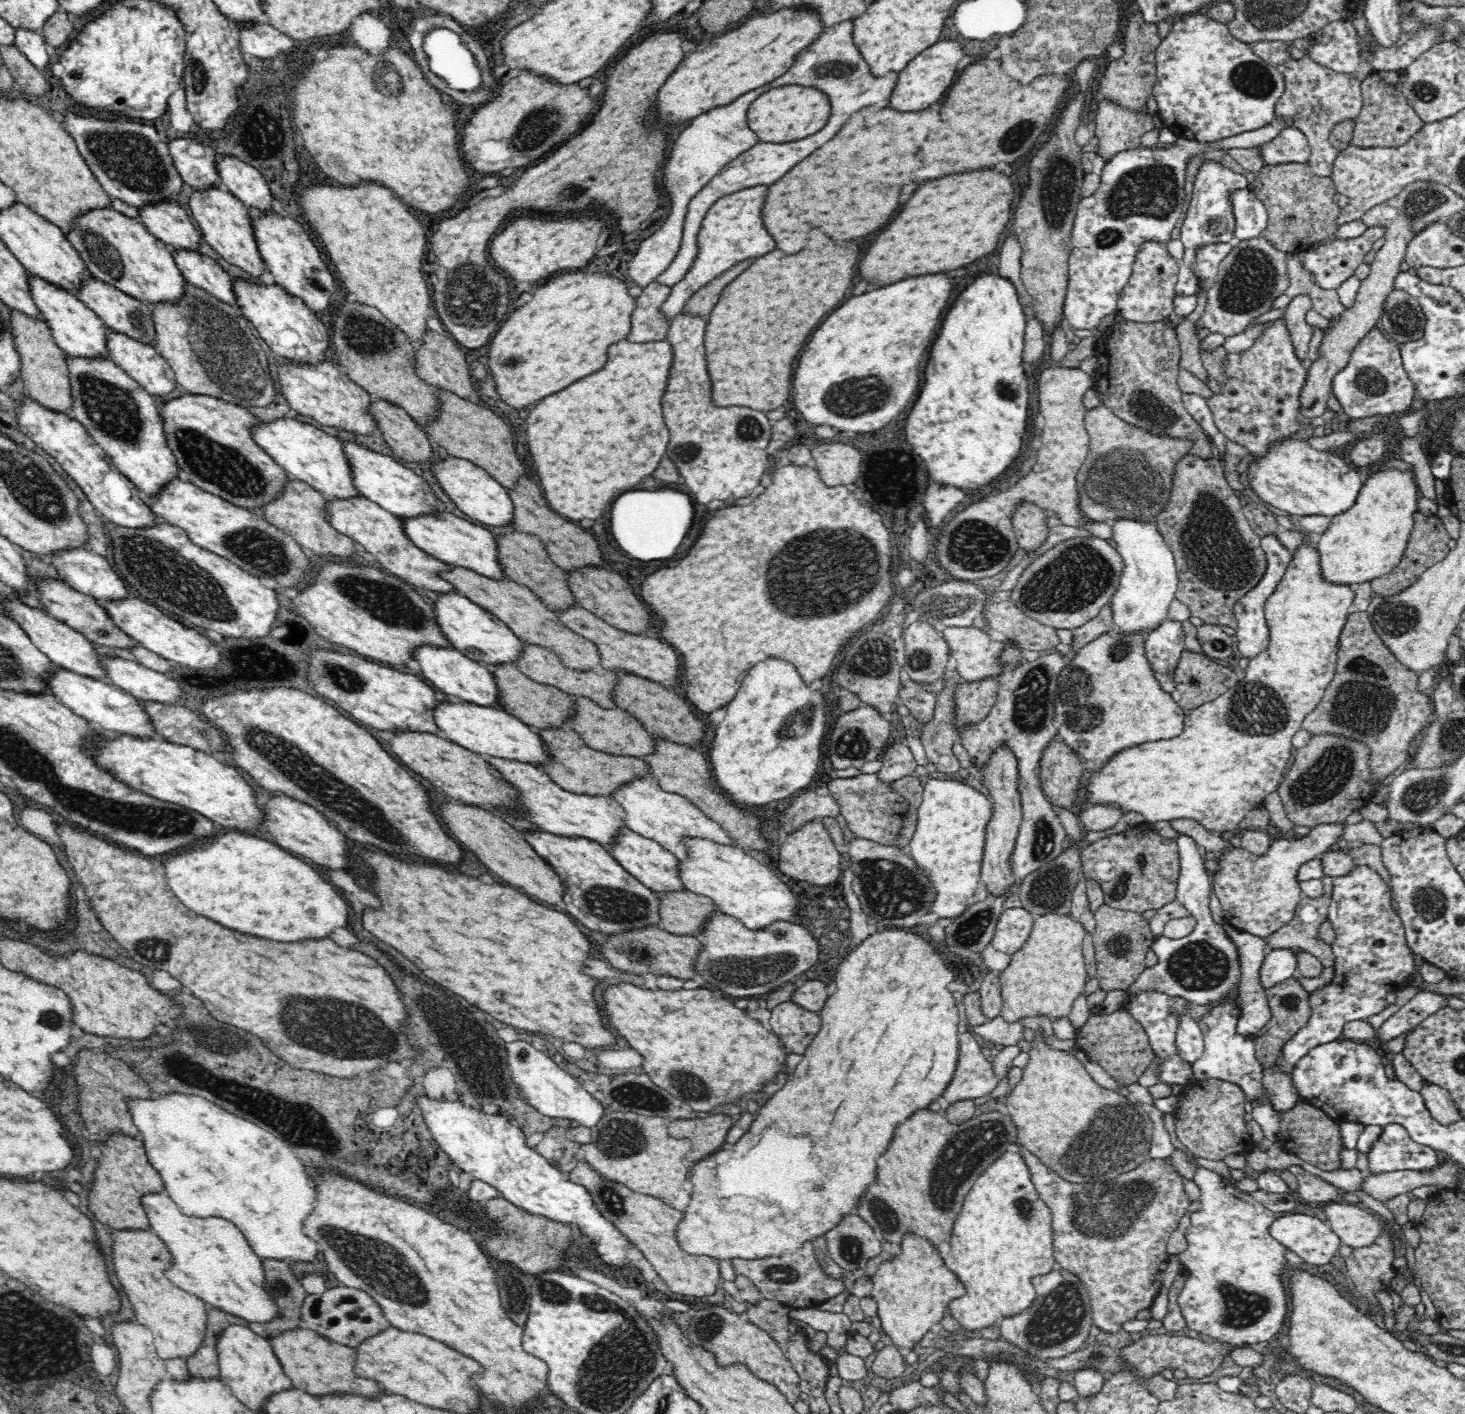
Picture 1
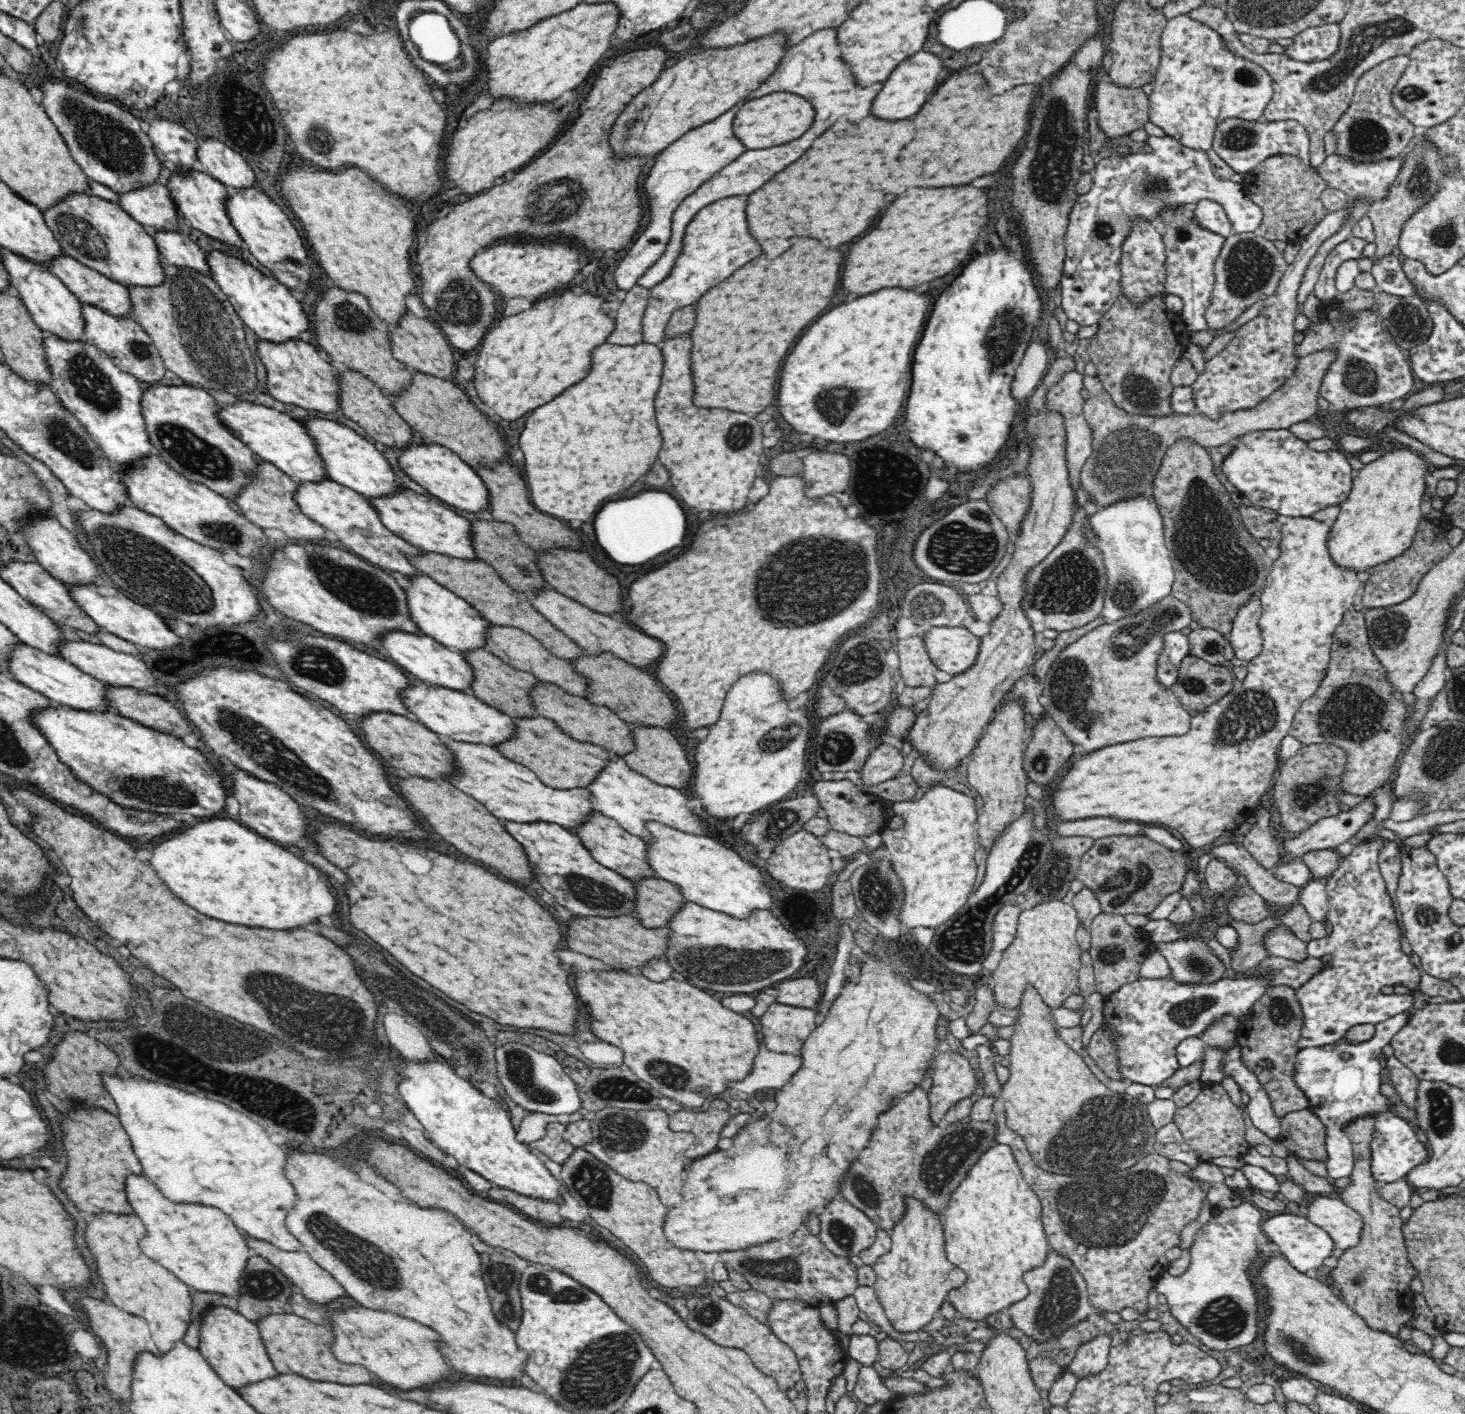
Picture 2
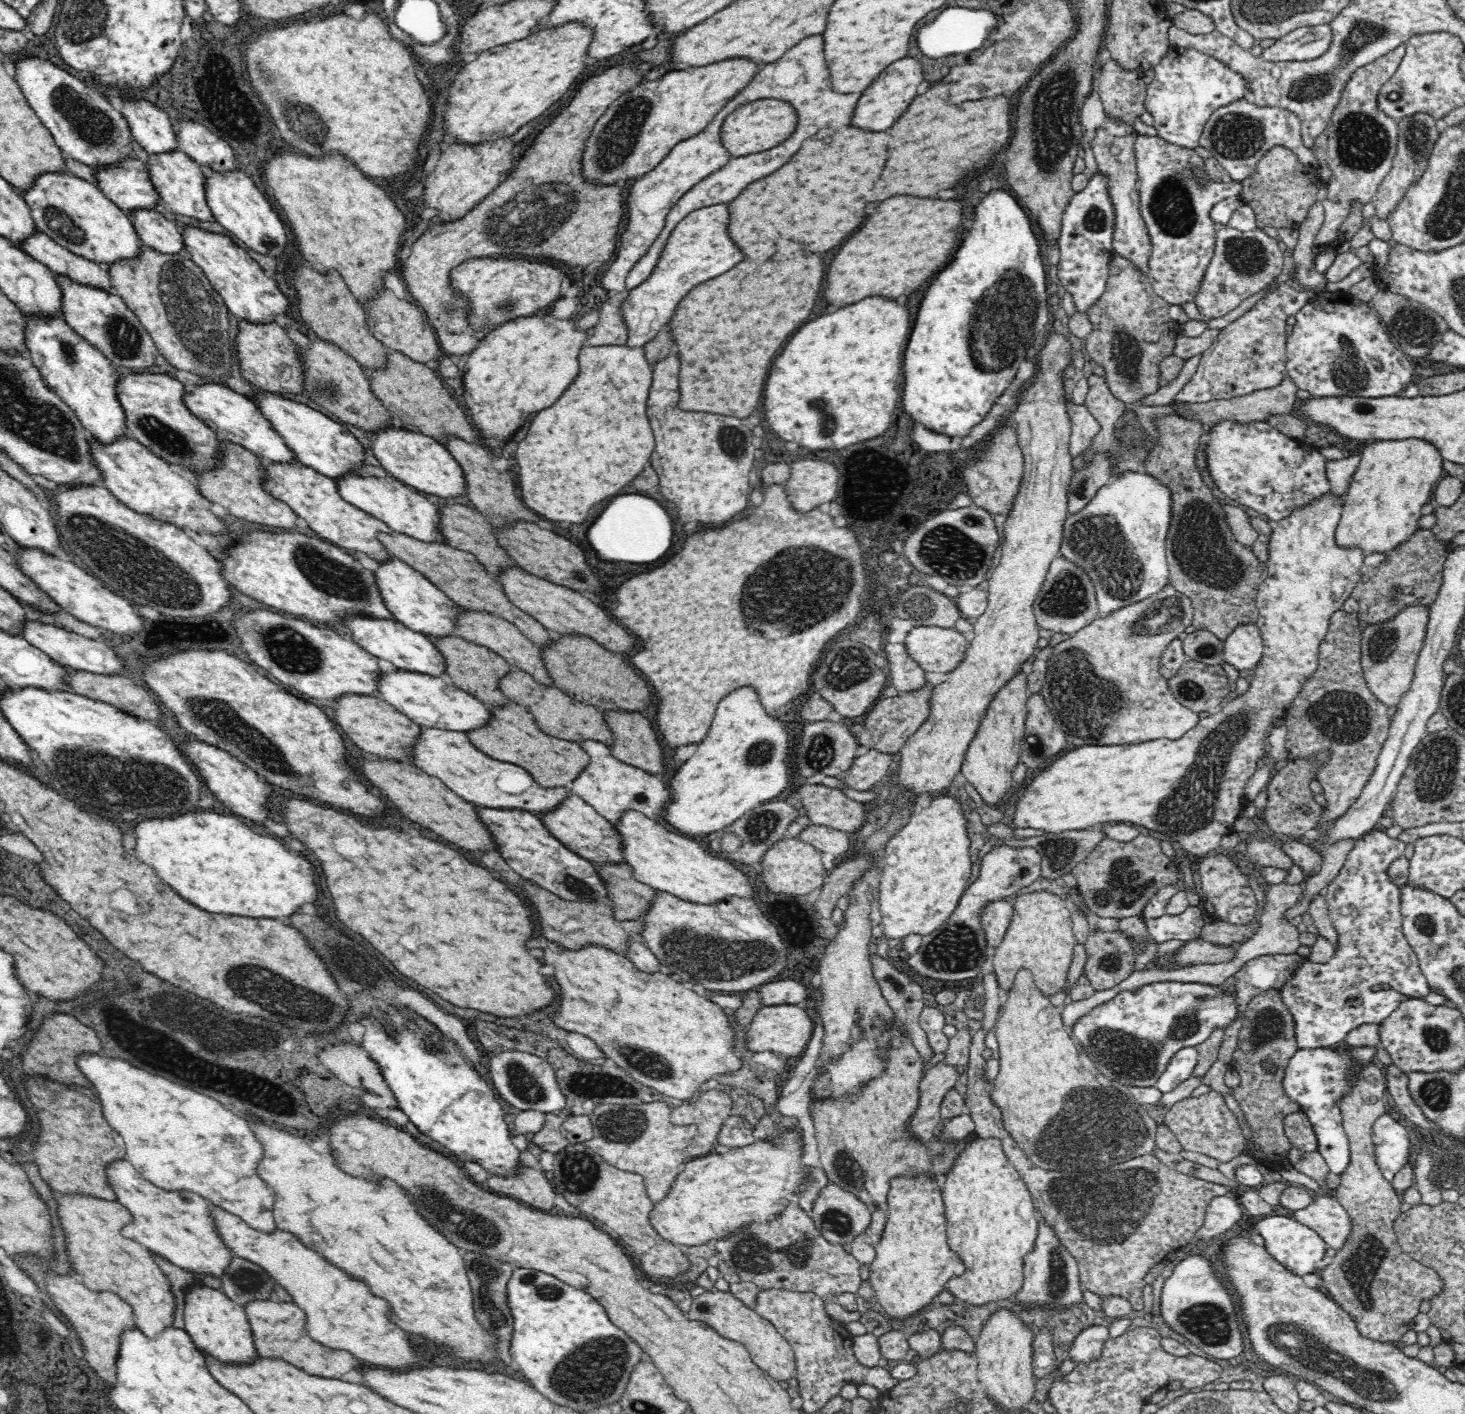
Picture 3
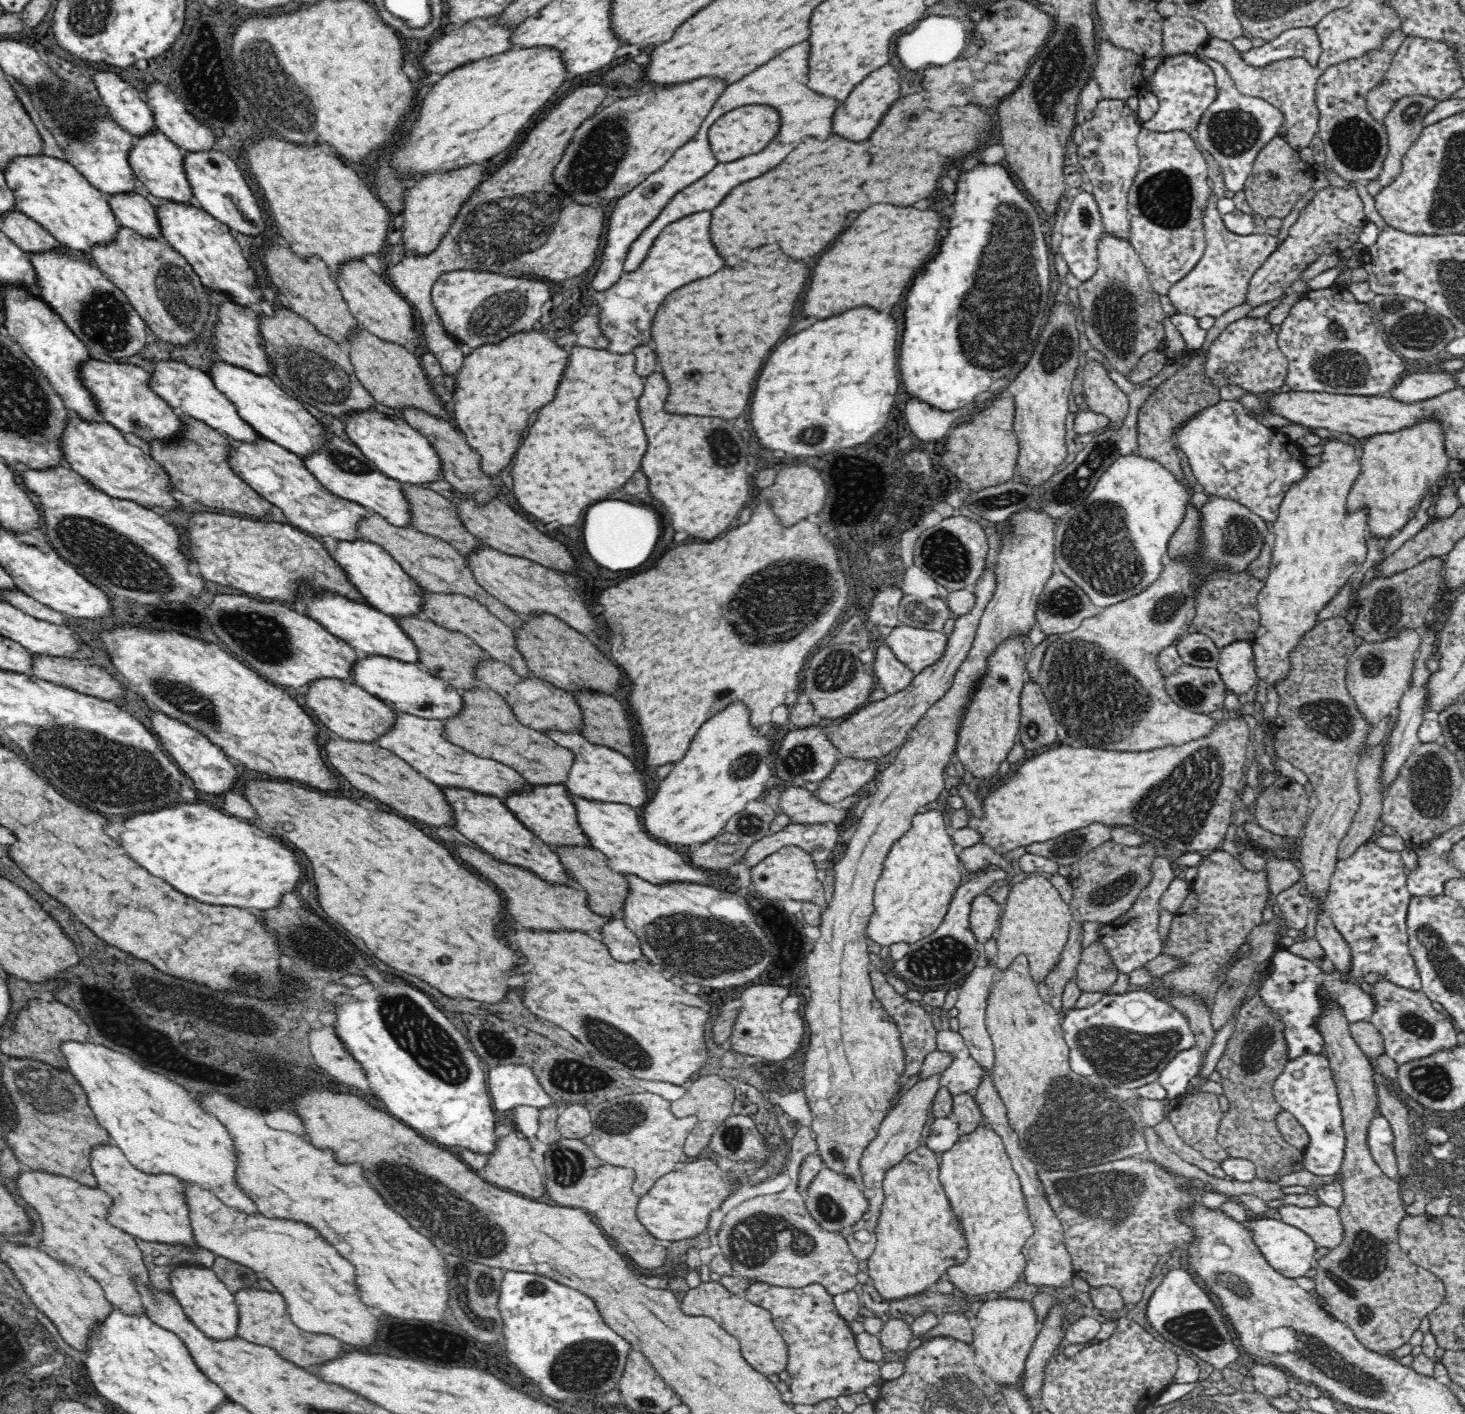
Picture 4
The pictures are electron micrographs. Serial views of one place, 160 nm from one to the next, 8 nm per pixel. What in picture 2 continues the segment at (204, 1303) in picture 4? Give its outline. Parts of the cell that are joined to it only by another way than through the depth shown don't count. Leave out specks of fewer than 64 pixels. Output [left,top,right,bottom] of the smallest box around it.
[198,1304,276,1388]

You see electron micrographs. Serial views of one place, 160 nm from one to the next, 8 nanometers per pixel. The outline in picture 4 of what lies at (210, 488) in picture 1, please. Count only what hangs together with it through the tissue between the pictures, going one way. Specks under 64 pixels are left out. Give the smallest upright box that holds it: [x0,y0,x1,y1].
[78,357,182,440]

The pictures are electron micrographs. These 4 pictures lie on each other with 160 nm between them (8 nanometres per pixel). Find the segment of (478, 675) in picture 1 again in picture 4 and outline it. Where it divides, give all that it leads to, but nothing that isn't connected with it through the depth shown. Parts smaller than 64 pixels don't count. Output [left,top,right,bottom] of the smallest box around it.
[294,582,418,663]

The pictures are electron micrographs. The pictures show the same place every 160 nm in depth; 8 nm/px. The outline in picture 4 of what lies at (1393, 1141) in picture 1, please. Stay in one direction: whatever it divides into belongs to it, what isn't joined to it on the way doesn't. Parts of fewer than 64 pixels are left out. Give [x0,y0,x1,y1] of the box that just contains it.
[1368,1114,1399,1180]

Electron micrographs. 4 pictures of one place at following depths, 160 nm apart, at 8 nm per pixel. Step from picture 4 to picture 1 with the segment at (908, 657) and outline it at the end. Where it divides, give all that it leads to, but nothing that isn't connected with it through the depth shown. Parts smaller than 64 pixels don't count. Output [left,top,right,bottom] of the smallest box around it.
[941,627,1004,682]

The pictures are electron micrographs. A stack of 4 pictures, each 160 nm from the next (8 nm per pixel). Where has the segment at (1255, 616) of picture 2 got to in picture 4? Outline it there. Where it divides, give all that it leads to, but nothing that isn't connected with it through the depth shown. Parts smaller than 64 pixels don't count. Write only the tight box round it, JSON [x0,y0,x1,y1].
[1215,641,1259,694]

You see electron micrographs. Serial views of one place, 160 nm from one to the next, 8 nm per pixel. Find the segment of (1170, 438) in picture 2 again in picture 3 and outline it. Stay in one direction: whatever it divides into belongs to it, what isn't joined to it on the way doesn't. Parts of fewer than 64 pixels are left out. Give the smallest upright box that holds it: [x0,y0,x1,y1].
[1080,374,1298,473]

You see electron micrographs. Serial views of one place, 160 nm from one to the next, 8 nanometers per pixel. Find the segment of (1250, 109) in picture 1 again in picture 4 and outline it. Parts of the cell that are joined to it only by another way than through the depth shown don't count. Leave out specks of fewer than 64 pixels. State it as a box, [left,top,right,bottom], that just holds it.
[1141,55,1216,134]

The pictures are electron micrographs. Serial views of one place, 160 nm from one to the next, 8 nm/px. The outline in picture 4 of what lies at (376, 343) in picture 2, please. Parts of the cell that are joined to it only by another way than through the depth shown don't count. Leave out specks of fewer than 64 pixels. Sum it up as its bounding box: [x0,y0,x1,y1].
[264,244,359,344]

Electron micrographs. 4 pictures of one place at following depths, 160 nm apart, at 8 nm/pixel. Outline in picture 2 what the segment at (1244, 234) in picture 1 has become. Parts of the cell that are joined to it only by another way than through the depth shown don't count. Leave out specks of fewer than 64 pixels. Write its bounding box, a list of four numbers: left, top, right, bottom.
[1059,134,1262,326]

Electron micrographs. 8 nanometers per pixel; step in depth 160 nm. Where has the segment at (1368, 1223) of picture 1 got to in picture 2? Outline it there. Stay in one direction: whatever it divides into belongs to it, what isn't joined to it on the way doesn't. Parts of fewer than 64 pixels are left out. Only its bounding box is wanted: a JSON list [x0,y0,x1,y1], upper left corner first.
[1305,1195,1362,1250]

